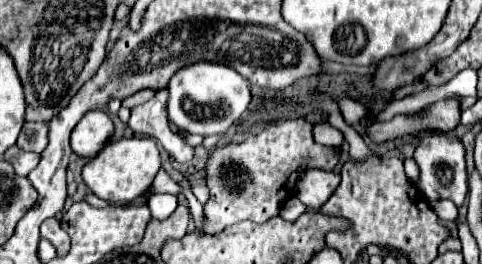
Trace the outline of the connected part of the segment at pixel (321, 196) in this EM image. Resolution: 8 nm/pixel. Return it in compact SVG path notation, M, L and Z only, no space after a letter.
M307 169L297 181L297 197L307 209L319 211L339 185L339 175L323 169Z

